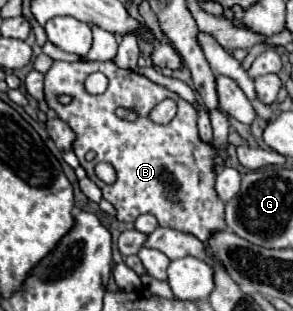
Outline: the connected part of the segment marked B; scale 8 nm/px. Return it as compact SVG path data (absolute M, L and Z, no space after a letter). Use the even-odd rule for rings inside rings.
M84 59L76 61L76 63L54 61L50 71L46 73L46 79L44 79L44 99L46 99L48 107L56 111L58 119L62 119L74 131L74 135L76 135L76 139L72 143L74 153L76 153L80 165L84 167L86 175L100 187L102 197L114 205L118 221L134 223L140 215L150 213L158 219L160 227L172 227L180 233L194 235L202 243L206 243L216 231L228 231L228 225L224 223L224 203L220 203L220 197L216 195L216 189L214 189L216 175L218 175L216 167L220 167L224 163L226 153L216 151L216 147L212 147L212 143L204 143L200 139L198 127L196 127L196 109L188 101L184 101L176 93L152 83L150 79L146 79L140 73L118 67L114 61L100 63L100 61L84 61ZM94 71L102 71L110 79L108 89L102 95L88 95L86 89L84 89L84 79ZM60 93L72 95L72 103L66 105L66 107L60 105L56 101L56 97ZM164 99L174 99L176 105L178 105L178 113L170 123L156 125L148 119L148 113L152 111L154 105L158 105ZM118 107L136 109L140 113L140 119L132 123L132 121L124 121L120 117L116 117L114 111ZM100 161L106 161L106 163L114 165L114 169L118 173L118 181L114 185L106 185L96 177L94 167Z

